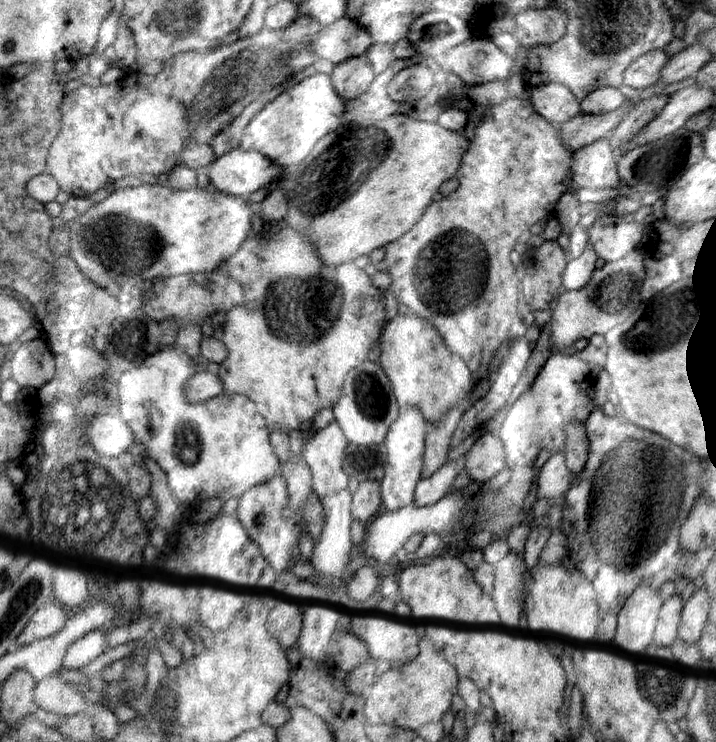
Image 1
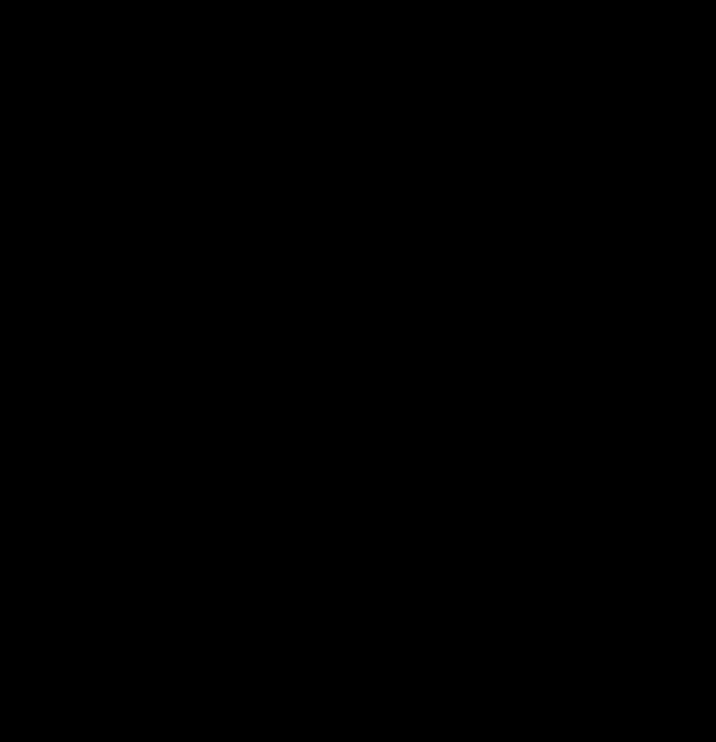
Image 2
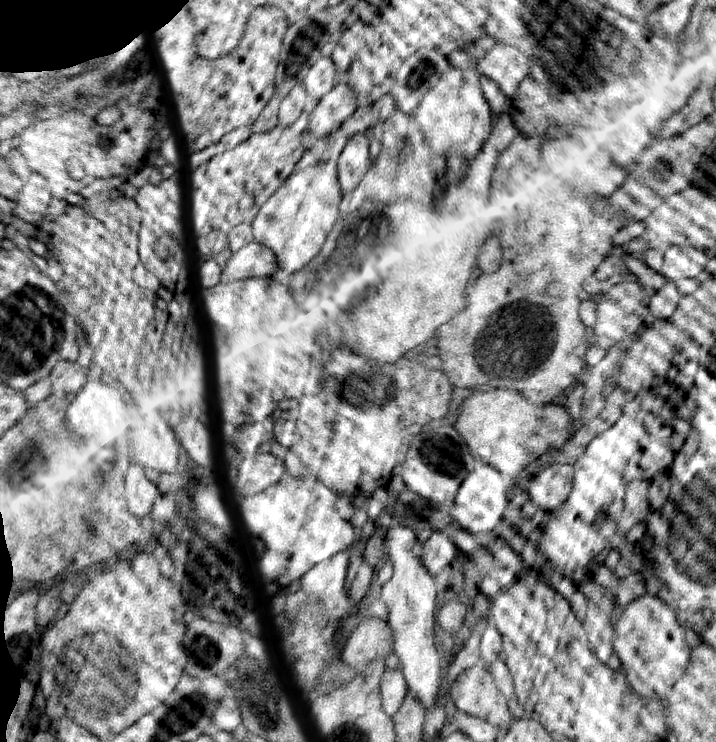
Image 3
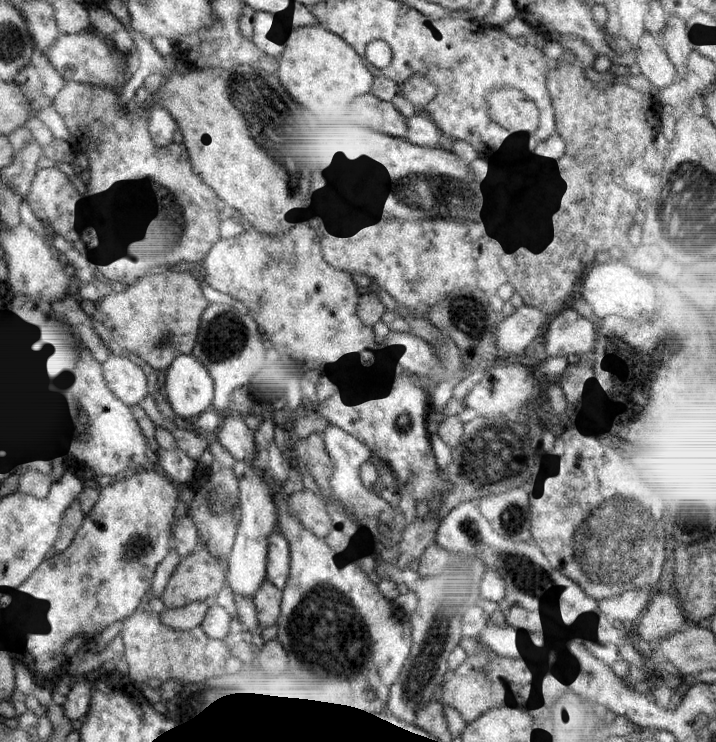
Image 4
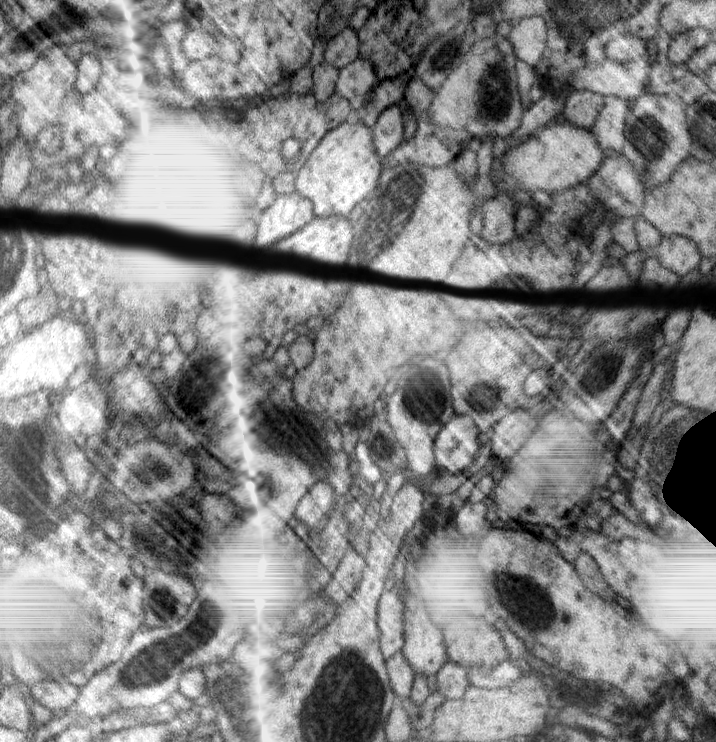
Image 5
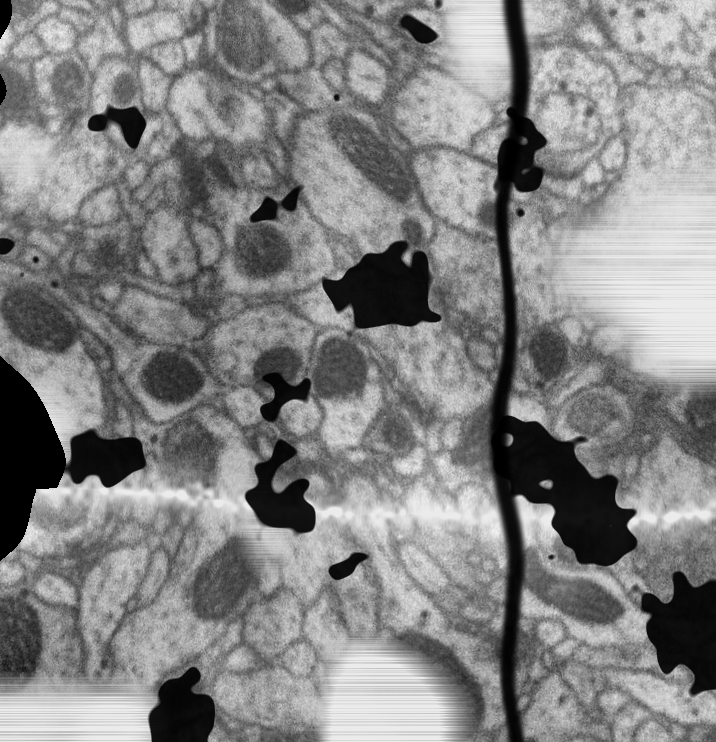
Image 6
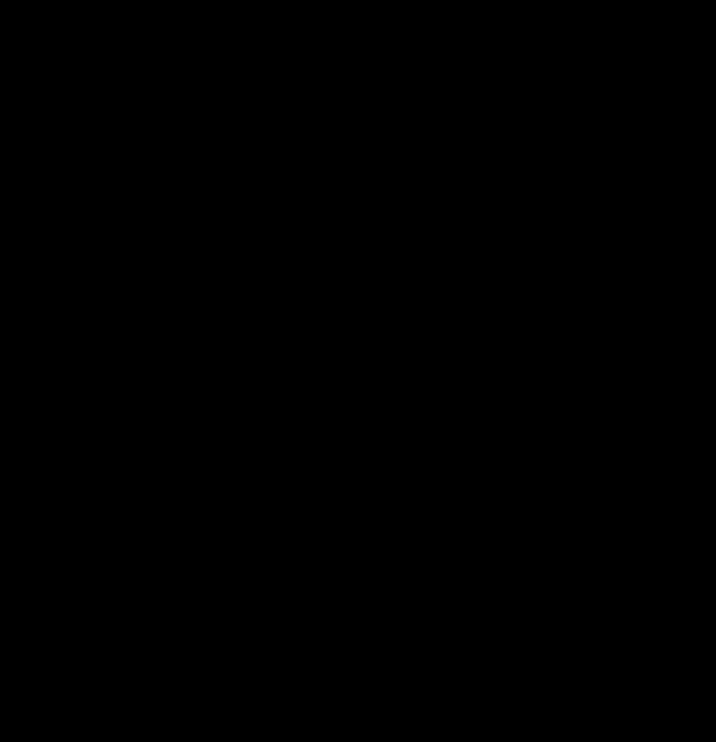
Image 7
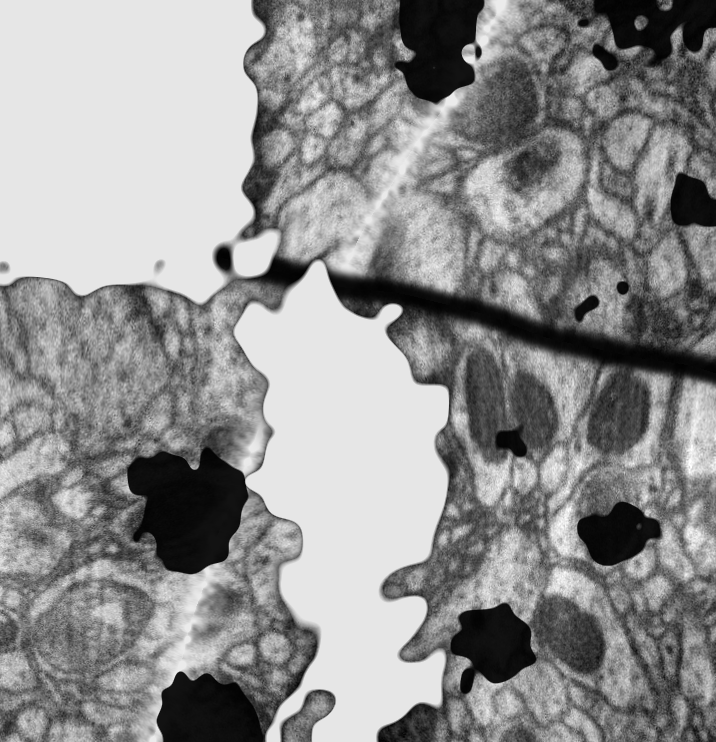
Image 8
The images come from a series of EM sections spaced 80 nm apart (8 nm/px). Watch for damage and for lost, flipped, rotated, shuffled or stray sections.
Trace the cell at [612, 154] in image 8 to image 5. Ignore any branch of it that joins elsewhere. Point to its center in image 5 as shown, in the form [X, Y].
[612, 133]

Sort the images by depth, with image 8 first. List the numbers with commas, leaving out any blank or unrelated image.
8, 6, 5, 4, 3, 1

